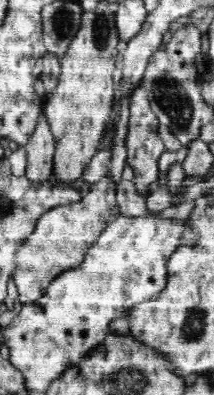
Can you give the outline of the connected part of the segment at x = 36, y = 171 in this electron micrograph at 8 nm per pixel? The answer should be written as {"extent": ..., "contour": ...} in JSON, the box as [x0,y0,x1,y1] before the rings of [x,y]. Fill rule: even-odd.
{"extent":[25,106,56,181],"contour":[[[46,106],[38,115],[34,132],[30,135],[25,149],[28,157],[26,175],[33,181],[44,181],[54,171],[56,137],[46,115]]]}

